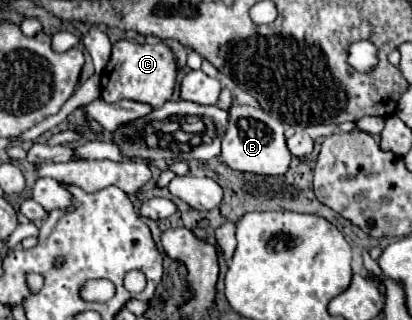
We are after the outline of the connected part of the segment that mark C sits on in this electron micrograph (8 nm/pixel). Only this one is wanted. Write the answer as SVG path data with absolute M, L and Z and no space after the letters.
M118 40L112 46L110 62L102 72L100 98L106 102L118 102L128 98L150 104L152 108L160 108L160 104L164 104L172 96L176 86L176 76L178 76L176 56L166 42L160 40L156 44L136 44L130 40Z

